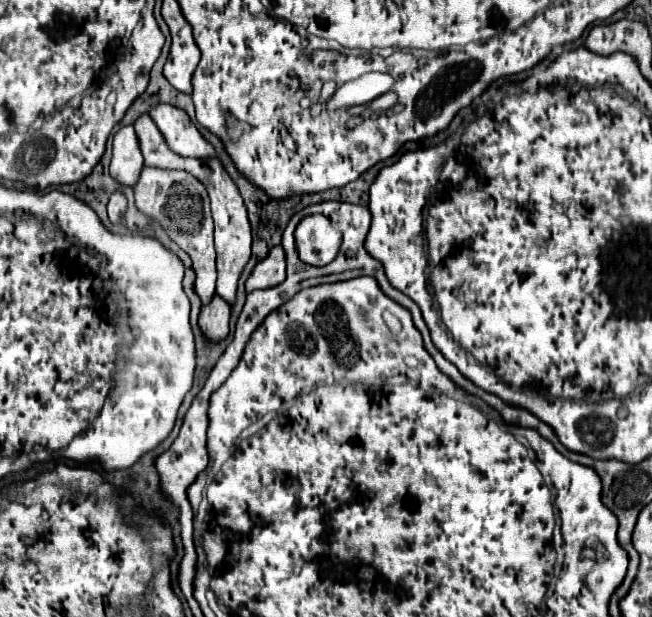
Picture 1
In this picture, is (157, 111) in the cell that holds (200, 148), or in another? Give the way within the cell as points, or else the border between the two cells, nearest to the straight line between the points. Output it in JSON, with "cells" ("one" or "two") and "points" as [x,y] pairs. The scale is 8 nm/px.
{"cells":"one","points":[[189,136]]}

